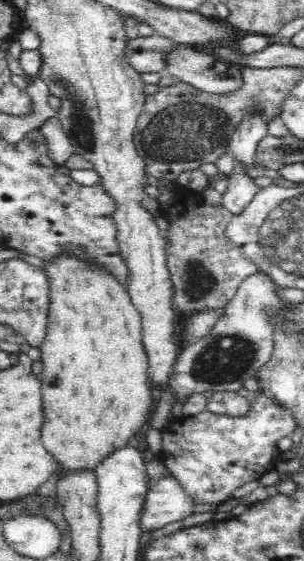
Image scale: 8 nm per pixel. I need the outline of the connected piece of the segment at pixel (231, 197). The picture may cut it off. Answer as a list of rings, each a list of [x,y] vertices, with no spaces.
[[[235,163],[235,170],[229,176],[221,204],[233,215],[239,215],[253,199],[258,189],[259,187],[254,183],[254,179],[246,175],[246,167],[240,163]]]

